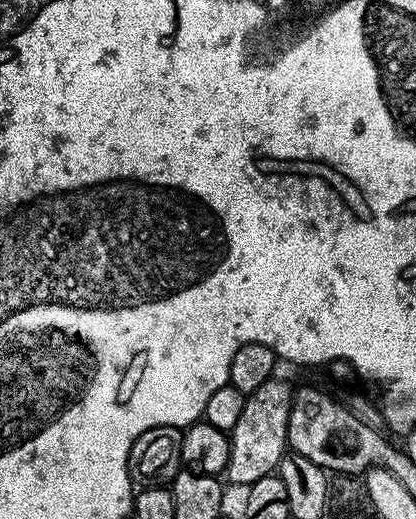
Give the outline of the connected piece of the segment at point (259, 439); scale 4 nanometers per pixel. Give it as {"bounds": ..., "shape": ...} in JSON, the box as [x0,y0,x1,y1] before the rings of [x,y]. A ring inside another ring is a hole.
{"bounds":[225,377,293,485],"shape":[[[272,377],[269,381],[265,381],[265,385],[261,385],[261,389],[247,396],[245,409],[241,409],[241,417],[229,433],[231,448],[229,465],[225,472],[228,484],[231,482],[250,485],[261,481],[261,477],[272,474],[278,468],[279,462],[283,460],[288,450],[287,430],[293,387],[279,378]]]}

